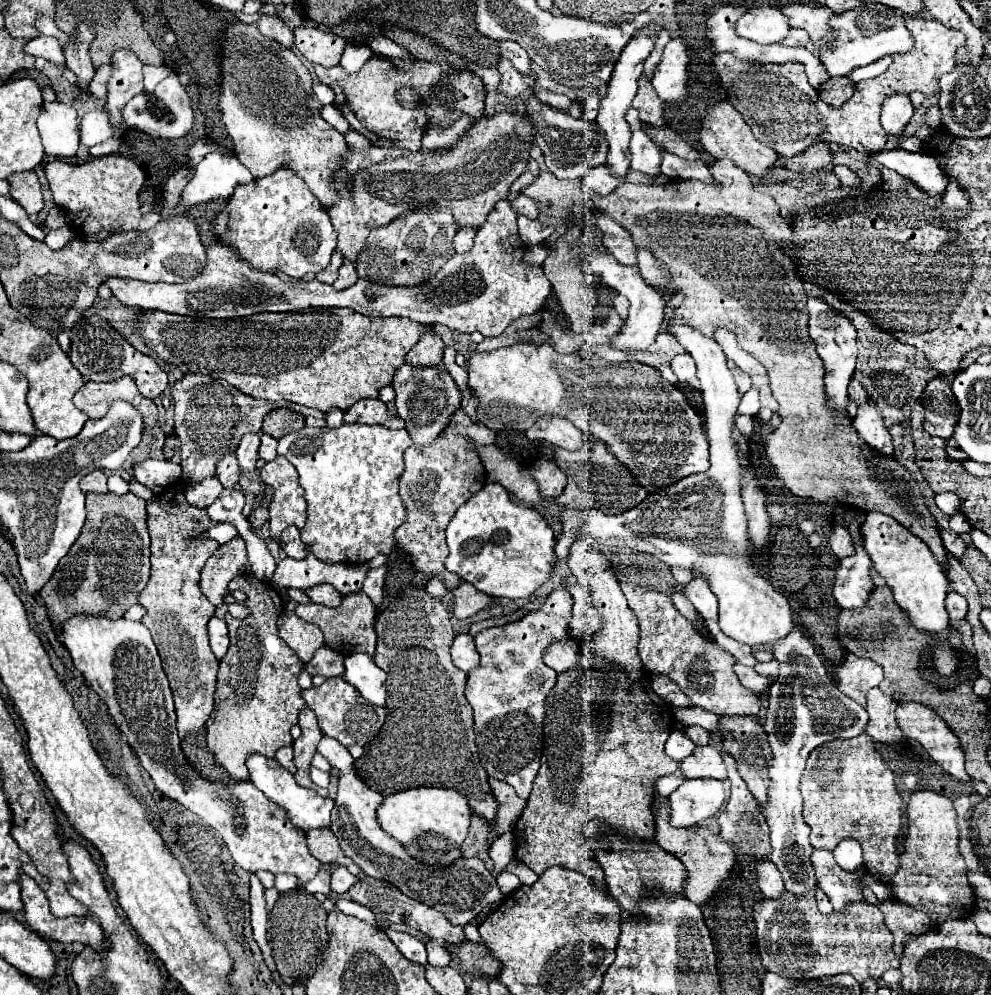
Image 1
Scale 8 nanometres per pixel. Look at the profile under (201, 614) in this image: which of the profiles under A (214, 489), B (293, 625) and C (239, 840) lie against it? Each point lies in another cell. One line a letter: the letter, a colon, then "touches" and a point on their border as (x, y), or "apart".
A: touches (189, 502)
B: apart
C: touches (156, 649)

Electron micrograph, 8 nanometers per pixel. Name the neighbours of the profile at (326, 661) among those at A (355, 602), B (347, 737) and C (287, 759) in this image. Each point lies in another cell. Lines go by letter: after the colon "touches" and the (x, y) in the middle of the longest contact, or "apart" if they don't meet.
A: touches (335, 650)
B: touches (334, 676)
C: apart

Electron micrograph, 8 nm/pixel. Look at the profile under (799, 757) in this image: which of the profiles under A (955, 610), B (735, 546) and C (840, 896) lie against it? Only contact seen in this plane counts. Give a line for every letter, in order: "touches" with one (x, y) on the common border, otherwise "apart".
A: apart
B: touches (783, 637)
C: touches (812, 866)

